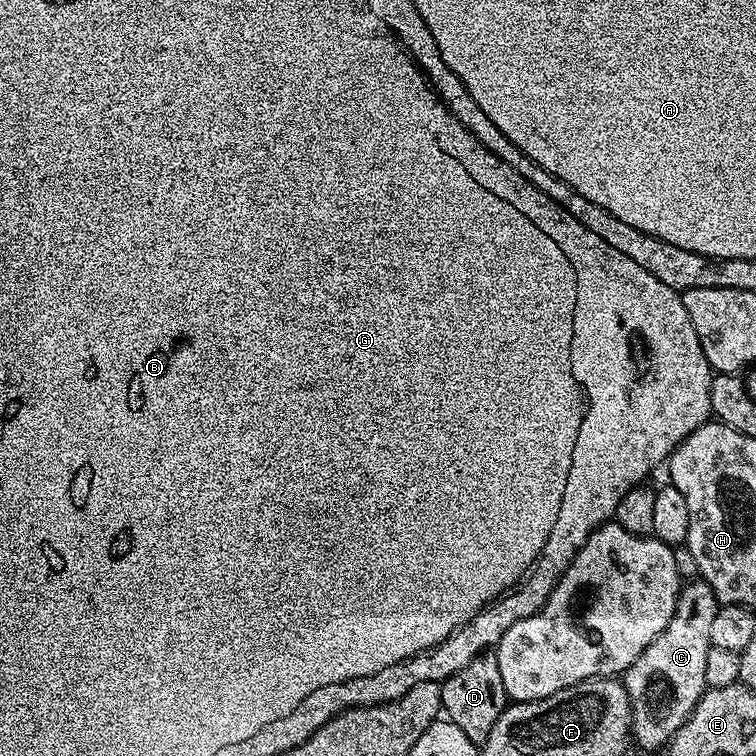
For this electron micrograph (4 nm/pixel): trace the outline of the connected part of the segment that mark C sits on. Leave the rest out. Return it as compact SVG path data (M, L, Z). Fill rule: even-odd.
M692 578L681 587L676 599L676 613L666 630L642 650L642 654L623 673L622 680L629 693L644 696L644 740L652 748L663 749L674 733L688 720L694 706L706 691L706 654L710 647L708 635L714 623L718 601L710 585ZM660 680L668 683L665 690Z

